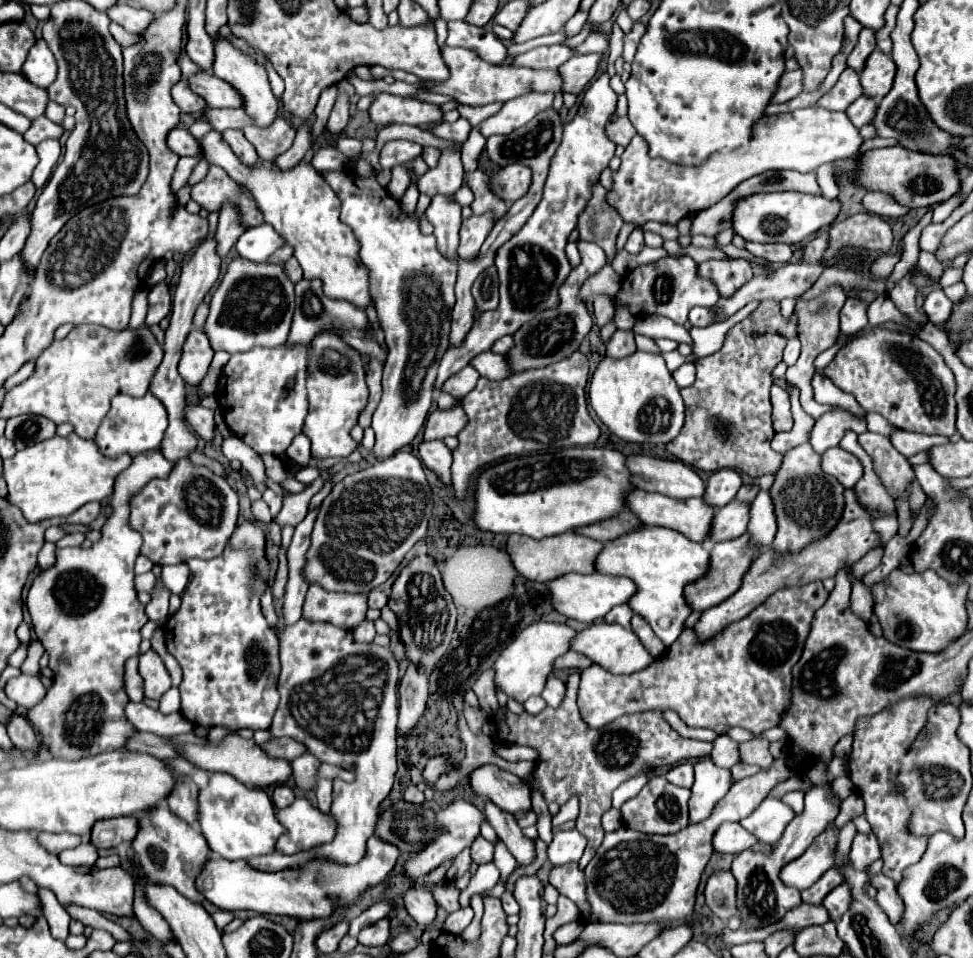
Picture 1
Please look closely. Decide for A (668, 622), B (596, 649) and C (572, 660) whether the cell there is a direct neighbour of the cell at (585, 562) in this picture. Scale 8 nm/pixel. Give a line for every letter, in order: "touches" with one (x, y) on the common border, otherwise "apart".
A: touches (595, 556)
B: apart
C: apart

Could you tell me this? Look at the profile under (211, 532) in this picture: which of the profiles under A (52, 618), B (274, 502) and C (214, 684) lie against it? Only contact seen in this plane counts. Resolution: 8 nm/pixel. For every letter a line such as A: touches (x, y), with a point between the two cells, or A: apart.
A: touches (129, 507)
B: apart
C: touches (214, 556)

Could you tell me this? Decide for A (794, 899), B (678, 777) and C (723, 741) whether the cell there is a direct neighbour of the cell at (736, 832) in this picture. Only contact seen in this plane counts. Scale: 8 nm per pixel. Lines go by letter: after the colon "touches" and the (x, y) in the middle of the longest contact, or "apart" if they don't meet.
A: touches (744, 850)
B: apart
C: apart

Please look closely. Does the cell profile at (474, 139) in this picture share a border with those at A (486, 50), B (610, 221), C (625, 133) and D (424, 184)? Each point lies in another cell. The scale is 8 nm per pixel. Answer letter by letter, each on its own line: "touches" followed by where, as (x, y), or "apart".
A: apart
B: apart
C: apart
D: touches (461, 160)

